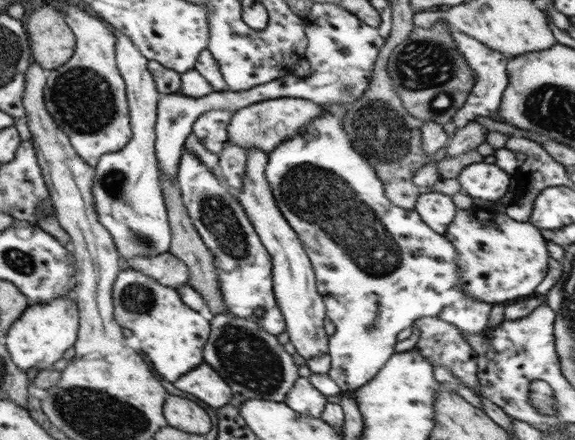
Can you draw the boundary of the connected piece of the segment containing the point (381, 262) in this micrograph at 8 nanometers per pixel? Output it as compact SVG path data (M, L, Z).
M324 112L315 117L299 134L293 135L291 138L282 140L276 148L269 153L269 160L266 164L265 176L272 188L276 205L280 209L280 213L284 215L284 219L292 226L297 233L301 244L304 246L305 252L308 254L309 260L315 271L317 281L317 290L323 297L325 303L326 315L333 321L335 331L329 337L329 354L331 357L331 368L328 375L336 382L342 391L354 391L362 385L367 384L379 371L384 367L388 358L396 351L397 344L396 335L408 327L412 327L416 320L421 317L437 317L442 321L453 323L456 328L461 329L463 333L471 333L476 335L480 333L489 322L490 312L493 304L476 301L471 295L466 295L461 291L457 279L457 265L455 262L456 250L447 237L443 234L432 231L423 221L415 210L407 211L394 205L385 194L385 189L380 178L376 175L375 169L368 163L368 160L358 153L352 147L351 137L344 129L343 122L340 118Z

